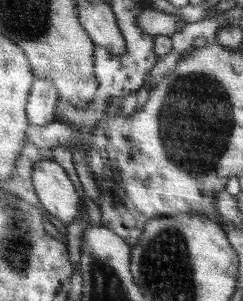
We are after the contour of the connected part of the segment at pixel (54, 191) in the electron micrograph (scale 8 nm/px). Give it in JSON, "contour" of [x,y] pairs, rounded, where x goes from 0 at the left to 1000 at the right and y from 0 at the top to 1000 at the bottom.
{"contour":[[[185,528],[144,548],[132,588],[152,648],[189,694],[280,744],[321,728],[337,668],[280,568],[226,532]]]}

